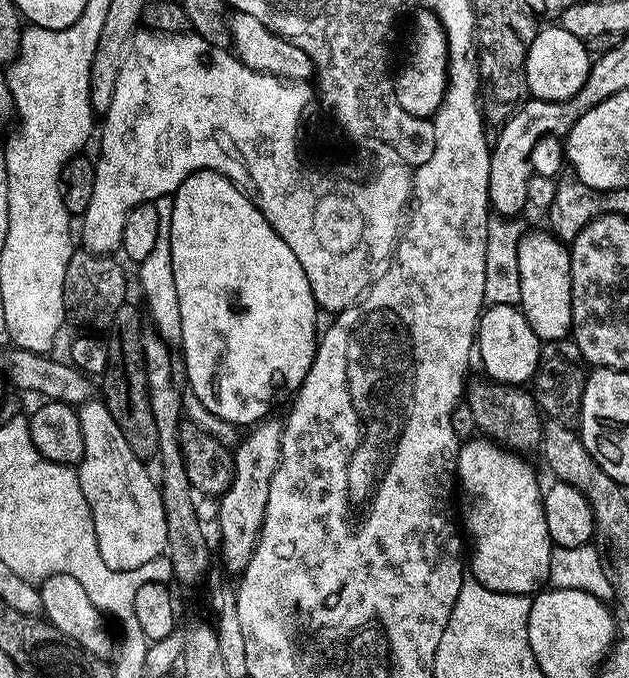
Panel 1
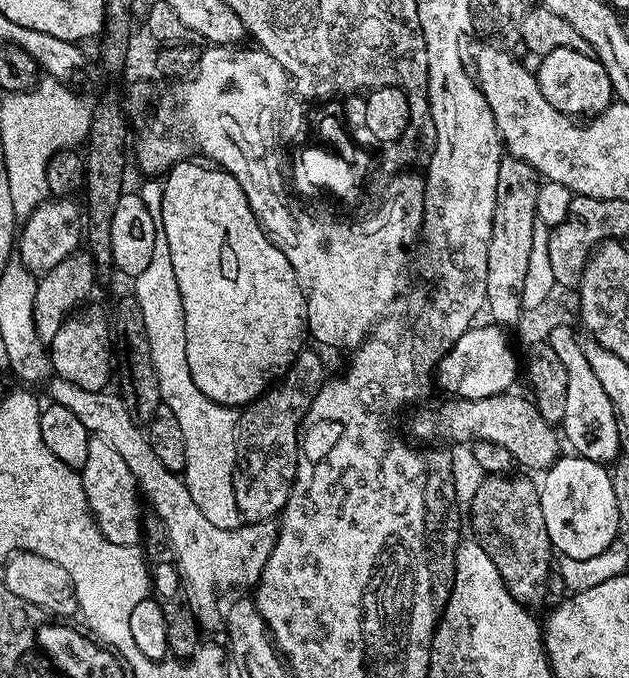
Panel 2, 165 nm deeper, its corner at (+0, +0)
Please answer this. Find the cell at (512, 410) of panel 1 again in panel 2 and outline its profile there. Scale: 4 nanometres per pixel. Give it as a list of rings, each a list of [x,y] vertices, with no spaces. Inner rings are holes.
[[[488,474],[476,488],[472,496],[472,528],[475,540],[482,550],[490,554],[494,566],[498,566],[498,574],[502,574],[502,582],[519,604],[533,606],[540,604],[547,594],[548,575],[554,572],[554,549],[550,542],[550,534],[546,534],[546,518],[542,514],[542,502],[535,479],[527,475]]]

